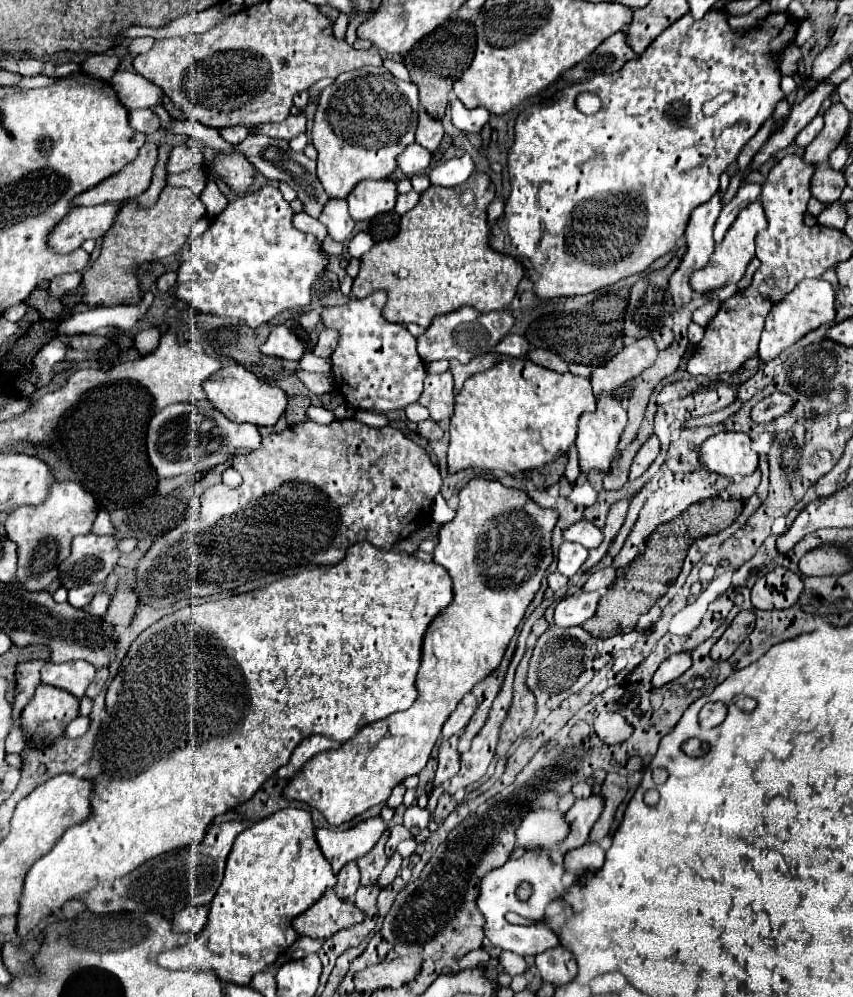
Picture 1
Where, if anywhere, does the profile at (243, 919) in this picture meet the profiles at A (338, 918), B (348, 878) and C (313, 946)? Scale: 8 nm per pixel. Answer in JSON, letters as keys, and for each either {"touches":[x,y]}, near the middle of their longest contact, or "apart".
{"A":{"touches":[306,910]},"B":{"touches":[340,870]},"C":{"touches":[292,945]}}

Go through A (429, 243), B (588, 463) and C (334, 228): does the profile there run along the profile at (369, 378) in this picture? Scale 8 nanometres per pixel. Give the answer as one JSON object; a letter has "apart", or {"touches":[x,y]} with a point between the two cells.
{"A":{"touches":[382,307]},"B":"apart","C":"apart"}

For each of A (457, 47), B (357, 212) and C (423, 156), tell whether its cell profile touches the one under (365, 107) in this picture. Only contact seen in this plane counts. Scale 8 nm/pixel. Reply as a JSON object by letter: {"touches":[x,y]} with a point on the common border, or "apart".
{"A":{"touches":[418,93]},"B":{"touches":[363,180]},"C":{"touches":[402,152]}}

